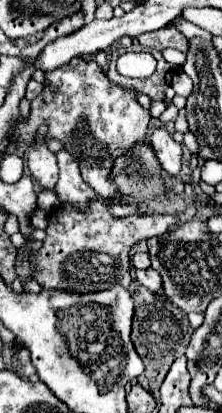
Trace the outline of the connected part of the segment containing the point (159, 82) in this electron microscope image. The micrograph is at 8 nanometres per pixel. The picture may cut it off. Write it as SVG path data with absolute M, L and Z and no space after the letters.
M117 47L117 49L109 55L109 71L107 71L109 79L111 79L113 83L117 83L117 85L135 89L137 93L145 93L145 95L149 95L153 101L163 101L163 99L165 99L165 90L171 85L171 79L173 79L173 75L175 75L177 69L173 69L163 57L159 57L159 51L149 49L149 53L157 59L157 71L155 71L151 77L147 77L147 79L129 79L129 77L123 77L123 75L119 75L119 73L115 71L115 59L117 59L121 53L125 53L125 51L129 51L129 47Z

